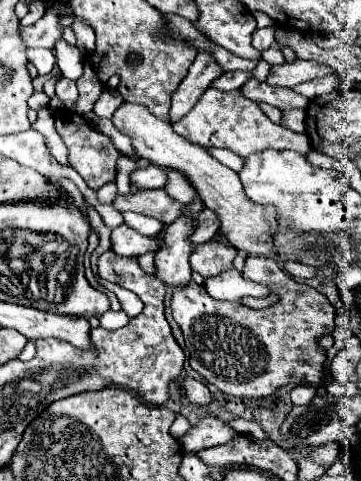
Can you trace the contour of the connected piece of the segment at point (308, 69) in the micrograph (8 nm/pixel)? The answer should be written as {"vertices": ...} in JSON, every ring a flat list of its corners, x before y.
{"vertices":[[296,60,292,64,284,62,280,66,272,66,266,82,272,84,272,86,292,88,294,84,308,82,308,80,314,80,314,78,320,78,320,76,328,76,328,74,334,74,334,68,330,68,326,64,318,64,318,62]]}

